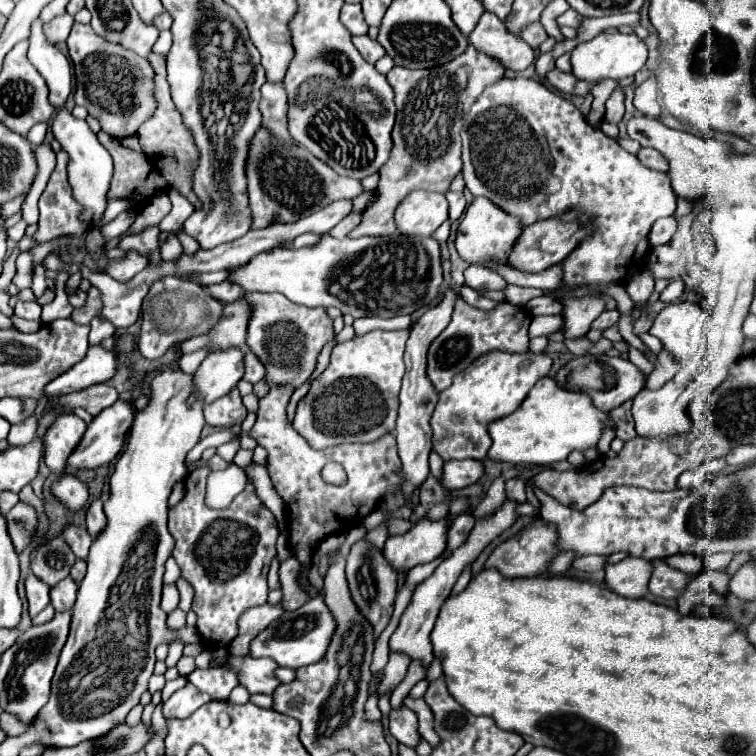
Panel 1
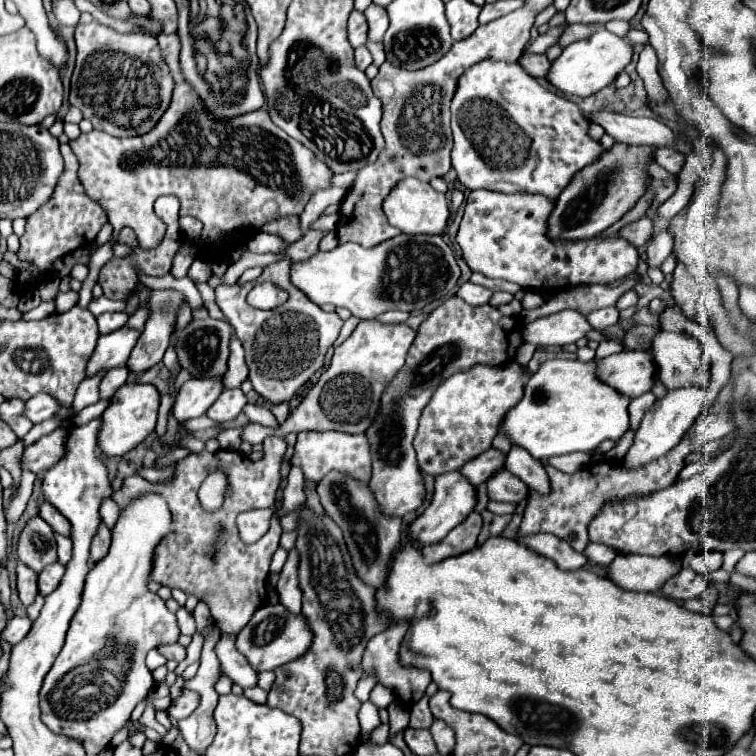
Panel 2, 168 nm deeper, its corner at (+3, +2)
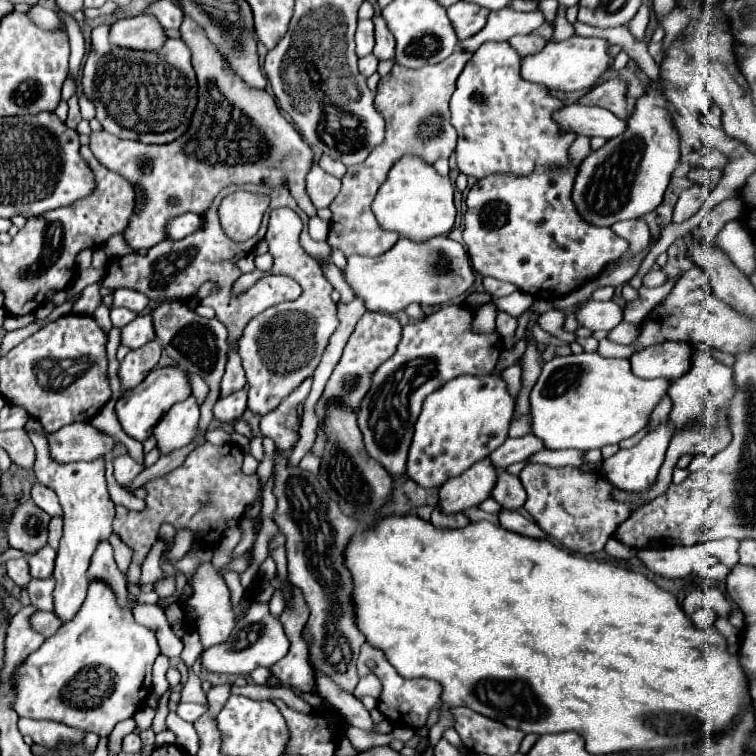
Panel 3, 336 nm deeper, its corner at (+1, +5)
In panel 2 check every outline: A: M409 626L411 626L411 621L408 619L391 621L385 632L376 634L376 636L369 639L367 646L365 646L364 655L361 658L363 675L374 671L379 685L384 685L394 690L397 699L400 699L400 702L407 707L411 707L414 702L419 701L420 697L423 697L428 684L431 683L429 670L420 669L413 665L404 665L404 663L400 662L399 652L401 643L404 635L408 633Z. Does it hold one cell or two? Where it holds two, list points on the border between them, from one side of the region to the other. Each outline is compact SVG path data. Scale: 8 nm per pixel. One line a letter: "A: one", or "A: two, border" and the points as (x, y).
A: one

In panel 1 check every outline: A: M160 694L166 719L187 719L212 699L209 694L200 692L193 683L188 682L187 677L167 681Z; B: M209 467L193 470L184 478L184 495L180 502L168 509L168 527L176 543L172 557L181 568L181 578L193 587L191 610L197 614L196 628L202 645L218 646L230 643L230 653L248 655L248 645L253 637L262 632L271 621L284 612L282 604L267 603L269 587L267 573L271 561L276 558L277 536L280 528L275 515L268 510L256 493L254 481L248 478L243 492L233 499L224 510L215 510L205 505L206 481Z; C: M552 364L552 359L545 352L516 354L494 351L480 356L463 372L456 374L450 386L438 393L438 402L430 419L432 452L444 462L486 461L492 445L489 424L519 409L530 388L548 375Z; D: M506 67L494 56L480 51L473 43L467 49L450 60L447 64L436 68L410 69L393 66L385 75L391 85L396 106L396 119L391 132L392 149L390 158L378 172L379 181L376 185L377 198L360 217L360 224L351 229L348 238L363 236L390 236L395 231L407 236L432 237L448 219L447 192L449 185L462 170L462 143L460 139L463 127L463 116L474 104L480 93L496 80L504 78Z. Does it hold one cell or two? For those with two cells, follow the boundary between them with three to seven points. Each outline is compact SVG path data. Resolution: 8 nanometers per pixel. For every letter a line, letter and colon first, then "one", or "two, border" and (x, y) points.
A: two, border (187, 680), (175, 691), (164, 703)
B: two, border (266, 603), (247, 609), (238, 618), (237, 634), (229, 642)
C: one
D: two, border (445, 195), (423, 188), (413, 189), (394, 209), (393, 221), (397, 230)

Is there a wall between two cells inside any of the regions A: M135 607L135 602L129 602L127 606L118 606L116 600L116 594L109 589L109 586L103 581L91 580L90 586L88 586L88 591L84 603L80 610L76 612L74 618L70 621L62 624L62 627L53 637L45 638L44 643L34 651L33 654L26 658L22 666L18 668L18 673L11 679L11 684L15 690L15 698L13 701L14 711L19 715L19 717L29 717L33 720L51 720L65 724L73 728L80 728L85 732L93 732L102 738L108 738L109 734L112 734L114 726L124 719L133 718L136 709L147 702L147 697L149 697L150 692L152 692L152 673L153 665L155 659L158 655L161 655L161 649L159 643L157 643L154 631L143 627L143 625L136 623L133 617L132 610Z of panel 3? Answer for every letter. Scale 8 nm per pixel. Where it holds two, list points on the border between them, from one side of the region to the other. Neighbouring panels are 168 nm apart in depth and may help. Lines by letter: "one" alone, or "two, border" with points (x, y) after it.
A: one

